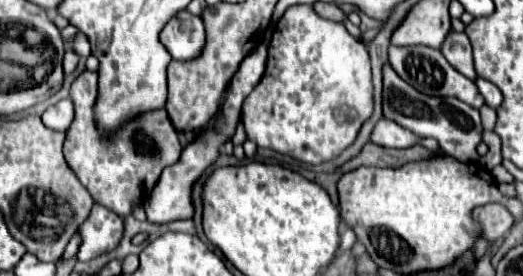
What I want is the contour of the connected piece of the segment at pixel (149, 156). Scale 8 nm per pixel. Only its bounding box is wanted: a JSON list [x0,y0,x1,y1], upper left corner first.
[64,70,182,216]

